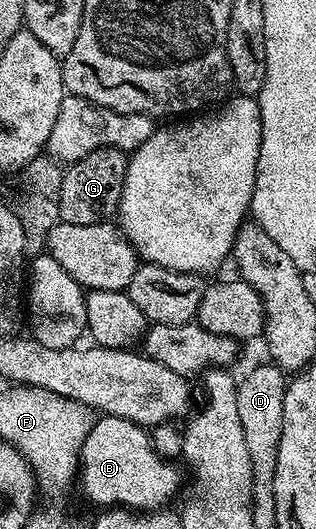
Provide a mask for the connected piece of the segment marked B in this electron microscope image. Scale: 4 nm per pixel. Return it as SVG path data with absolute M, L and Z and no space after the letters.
M100 416L83 444L81 481L83 493L98 507L122 507L132 511L159 511L179 489L179 473L160 453L152 434L144 426L120 417Z

